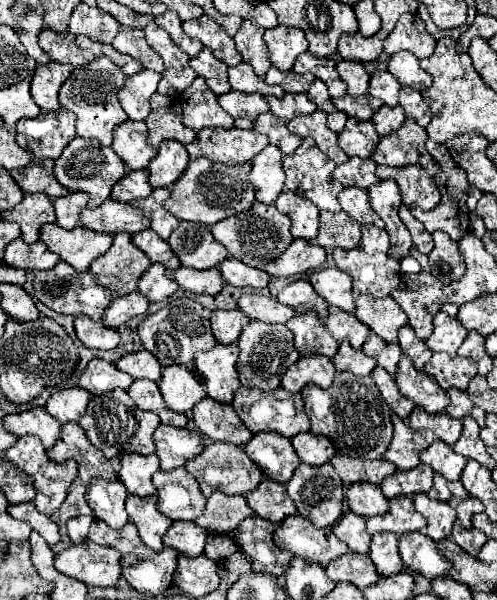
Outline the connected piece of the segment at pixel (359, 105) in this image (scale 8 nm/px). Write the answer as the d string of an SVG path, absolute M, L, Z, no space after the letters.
M365 94L365 96L341 96L333 98L333 104L337 110L345 112L347 116L353 116L357 120L371 120L373 112L381 106L381 100Z

